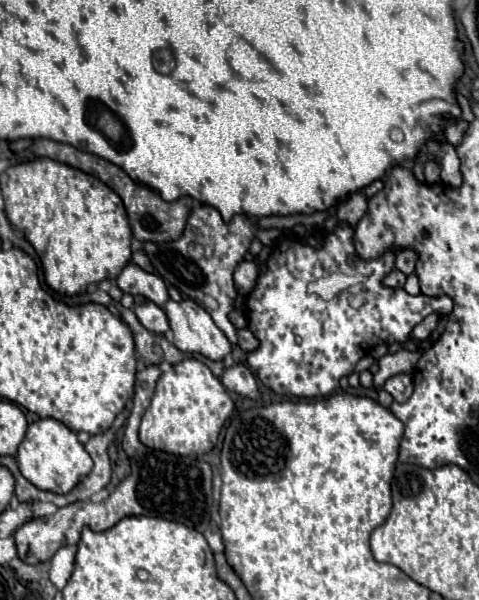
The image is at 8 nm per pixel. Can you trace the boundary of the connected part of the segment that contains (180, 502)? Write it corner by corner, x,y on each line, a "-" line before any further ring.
146,367
144,371
136,373
136,385
134,385
134,407
130,411
124,439
122,439
122,449
130,457
132,473
126,477
116,491
110,493
108,499
102,503
72,503
62,509
58,509
54,515
44,517
44,519
34,519
36,527
32,527
30,535
26,533
26,523
16,531
16,547
18,547
18,557
24,563
42,563
48,561
60,547
64,545
76,545
82,533
82,527
90,527
92,531
106,531
114,527
122,517
128,515
146,515
146,517
162,517
170,521
184,523
190,529
198,529
204,533
210,525
210,511
212,511
212,469
206,461
196,459
194,455
190,457
180,457
180,455
170,455
162,451
148,449
146,445
140,443
138,439
138,427
140,419
150,405
150,399
154,395
154,385
160,377
158,367

